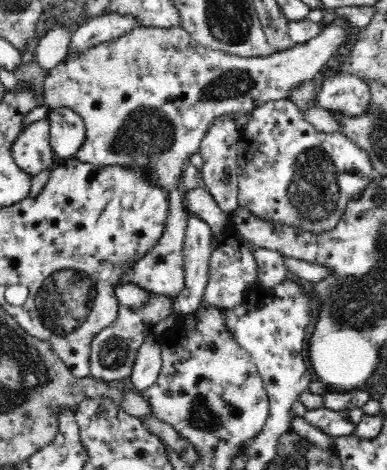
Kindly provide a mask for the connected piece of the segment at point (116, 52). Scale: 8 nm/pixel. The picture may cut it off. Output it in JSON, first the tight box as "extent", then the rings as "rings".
{"extent":[42,18,352,298],"rings":[[[335,18],[332,22],[322,28],[322,32],[320,32],[318,38],[309,40],[306,44],[298,44],[286,50],[276,51],[270,56],[263,57],[260,55],[243,57],[220,49],[211,49],[202,46],[196,39],[193,39],[190,36],[190,33],[184,27],[146,27],[136,25],[128,32],[120,35],[116,40],[98,44],[98,46],[86,50],[86,52],[80,54],[80,56],[67,58],[62,61],[61,64],[58,64],[58,66],[47,72],[43,84],[42,102],[47,104],[50,109],[56,109],[58,107],[70,108],[83,122],[83,128],[85,129],[84,142],[82,142],[82,146],[76,150],[76,154],[72,156],[72,159],[78,161],[78,163],[92,164],[94,167],[116,167],[118,165],[118,167],[122,167],[122,169],[126,169],[126,171],[138,171],[138,173],[142,173],[142,177],[146,177],[146,179],[152,183],[152,187],[156,187],[156,189],[166,192],[167,195],[168,212],[166,212],[166,222],[164,222],[162,232],[155,240],[155,243],[141,257],[138,257],[127,269],[124,269],[121,272],[120,278],[118,278],[118,286],[134,284],[136,287],[146,290],[147,292],[162,293],[162,295],[168,295],[174,298],[178,292],[184,288],[183,257],[181,250],[185,228],[186,225],[188,225],[188,211],[186,210],[185,199],[183,198],[182,193],[182,177],[183,171],[188,166],[189,159],[199,152],[199,146],[206,129],[217,116],[245,114],[250,112],[253,108],[256,108],[258,105],[263,105],[266,101],[286,99],[289,90],[294,85],[297,85],[304,79],[316,76],[319,69],[331,60],[330,57],[341,51],[340,46],[348,39],[350,28],[352,28],[352,26],[349,26],[347,22]]]}

